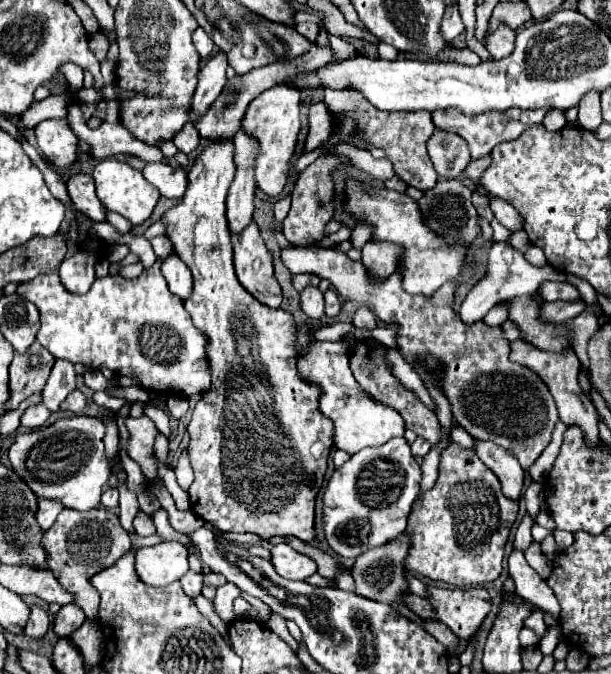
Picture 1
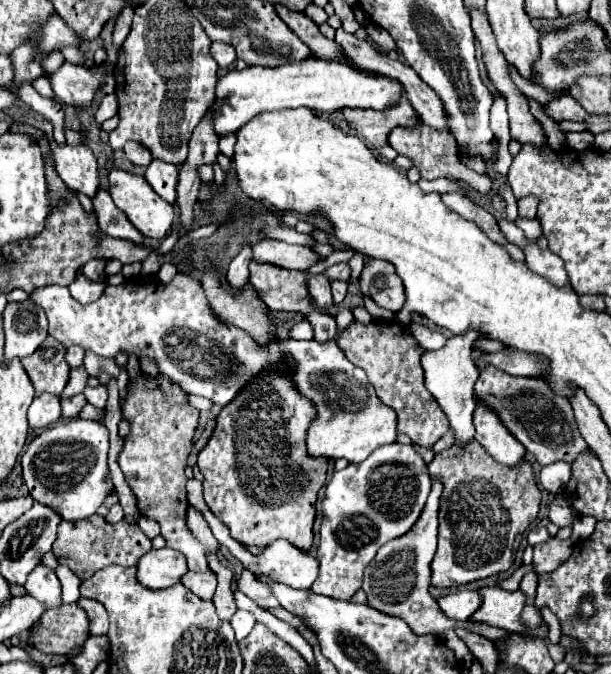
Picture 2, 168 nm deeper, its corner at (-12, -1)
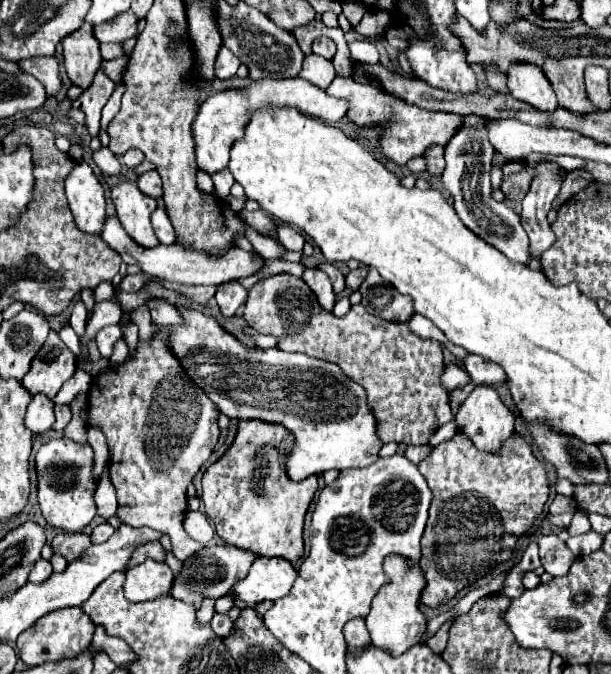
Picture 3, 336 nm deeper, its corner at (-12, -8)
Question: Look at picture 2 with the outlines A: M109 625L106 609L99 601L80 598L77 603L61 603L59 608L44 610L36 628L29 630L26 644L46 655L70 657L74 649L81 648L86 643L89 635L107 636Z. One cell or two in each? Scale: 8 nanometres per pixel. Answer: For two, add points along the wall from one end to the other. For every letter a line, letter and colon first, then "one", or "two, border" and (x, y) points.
A: two, border (78, 602), (86, 613), (89, 634)

